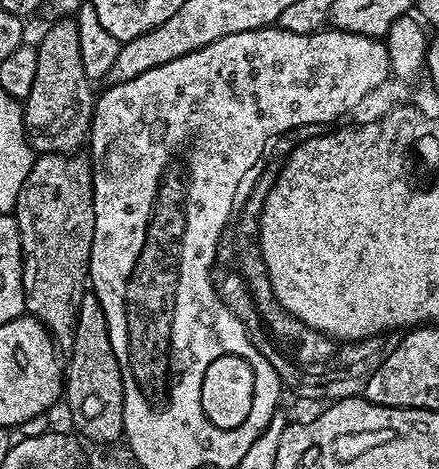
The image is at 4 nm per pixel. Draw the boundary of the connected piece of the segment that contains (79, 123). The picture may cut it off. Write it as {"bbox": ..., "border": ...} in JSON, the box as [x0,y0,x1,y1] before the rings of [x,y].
{"bbox":[23,18,96,154],"border":[[[75,18],[58,19],[49,24],[42,41],[37,42],[36,76],[23,104],[23,119],[32,148],[39,154],[69,154],[79,150],[87,140],[91,121],[94,119],[96,97],[92,93],[92,81],[84,73],[83,58],[80,57],[80,35]]]}

